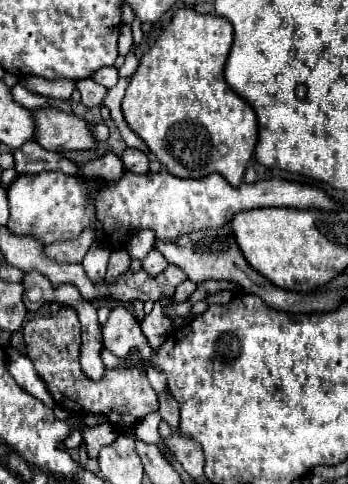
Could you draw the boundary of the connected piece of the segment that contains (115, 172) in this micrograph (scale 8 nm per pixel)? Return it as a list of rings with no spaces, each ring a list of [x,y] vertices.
[[[107,153],[103,159],[97,159],[85,167],[79,167],[83,175],[87,177],[99,177],[103,181],[119,181],[123,177],[123,165],[121,159],[115,153]]]

